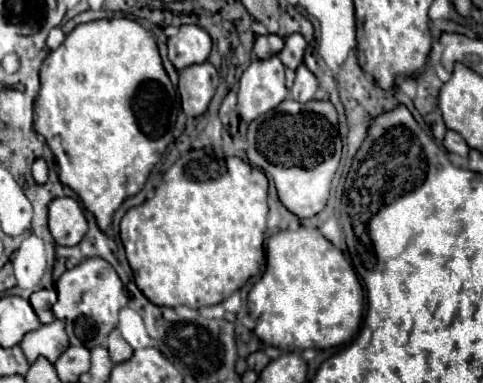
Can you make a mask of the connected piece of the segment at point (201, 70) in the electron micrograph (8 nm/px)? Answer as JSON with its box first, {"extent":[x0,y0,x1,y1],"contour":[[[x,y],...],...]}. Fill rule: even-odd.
{"extent":[178,61,219,117],"contour":[[[208,61],[180,71],[178,91],[180,91],[182,111],[188,117],[202,115],[206,111],[210,99],[214,97],[214,91],[216,91],[219,81],[218,71]]]}

